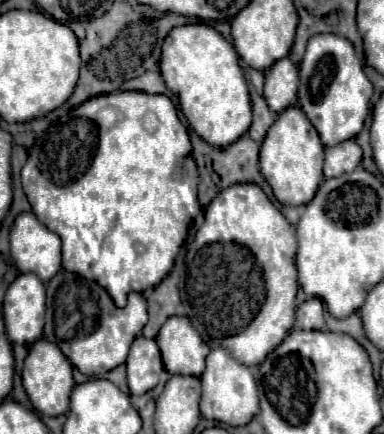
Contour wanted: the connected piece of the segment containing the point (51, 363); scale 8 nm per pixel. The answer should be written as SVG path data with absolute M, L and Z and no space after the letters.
M40 340L34 342L32 348L28 350L28 356L24 360L24 370L22 370L22 386L26 394L30 396L34 408L46 416L60 416L68 410L70 402L70 390L74 386L72 378L72 364L68 358L64 358L62 350L58 346L52 346L52 342Z

